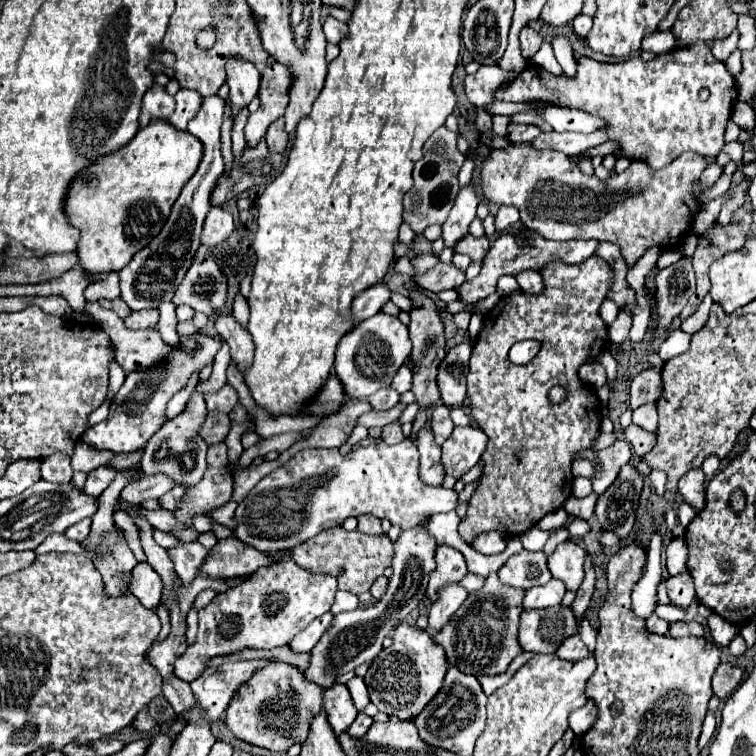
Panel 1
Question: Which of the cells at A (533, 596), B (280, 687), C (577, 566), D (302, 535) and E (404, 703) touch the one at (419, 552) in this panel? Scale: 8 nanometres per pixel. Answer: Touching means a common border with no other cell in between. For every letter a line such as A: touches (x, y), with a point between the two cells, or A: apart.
A: apart
B: touches (310, 681)
C: apart
D: touches (415, 525)
E: touches (397, 627)

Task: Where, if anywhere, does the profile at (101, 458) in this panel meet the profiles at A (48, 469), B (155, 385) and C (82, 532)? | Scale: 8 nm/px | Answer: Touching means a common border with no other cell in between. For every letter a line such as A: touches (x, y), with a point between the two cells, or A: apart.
A: touches (71, 466)
B: touches (95, 448)
C: apart

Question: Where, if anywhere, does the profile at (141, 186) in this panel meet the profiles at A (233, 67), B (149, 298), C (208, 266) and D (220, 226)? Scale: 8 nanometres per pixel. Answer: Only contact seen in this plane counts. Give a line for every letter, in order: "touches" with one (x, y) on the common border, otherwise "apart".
A: apart
B: touches (175, 199)
C: apart
D: apart

